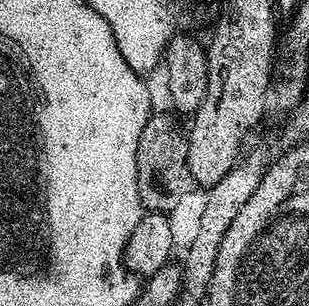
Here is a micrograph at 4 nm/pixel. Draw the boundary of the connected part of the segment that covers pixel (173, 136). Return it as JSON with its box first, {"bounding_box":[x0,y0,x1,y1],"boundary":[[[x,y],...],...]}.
{"bounding_box":[137,114,194,213],"boundary":[[[150,114],[143,133],[139,133],[137,146],[137,184],[141,206],[146,212],[160,211],[170,213],[176,206],[184,204],[189,186],[194,186],[194,179],[188,169],[188,137],[186,128],[176,114]]]}

